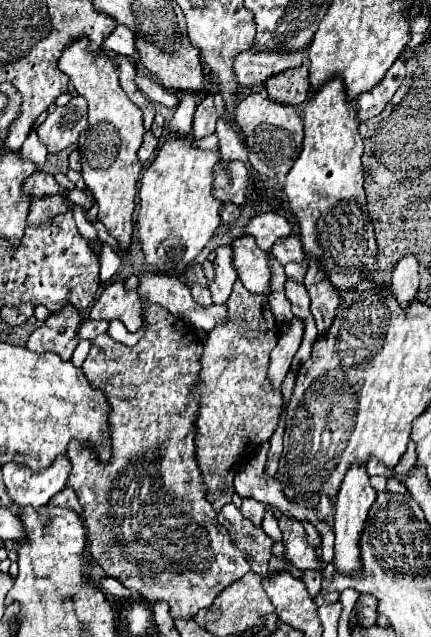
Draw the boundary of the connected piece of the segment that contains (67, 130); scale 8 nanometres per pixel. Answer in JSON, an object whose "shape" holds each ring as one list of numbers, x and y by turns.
{"shape":[[76,95,64,107,56,107,54,113,38,127,40,141,48,147,48,153,58,153,74,145,80,133,86,129,86,99]]}

